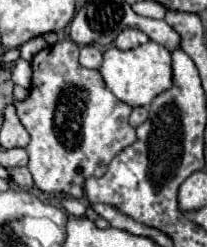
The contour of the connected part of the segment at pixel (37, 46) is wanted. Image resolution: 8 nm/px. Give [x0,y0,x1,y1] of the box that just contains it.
[21,36,47,60]

